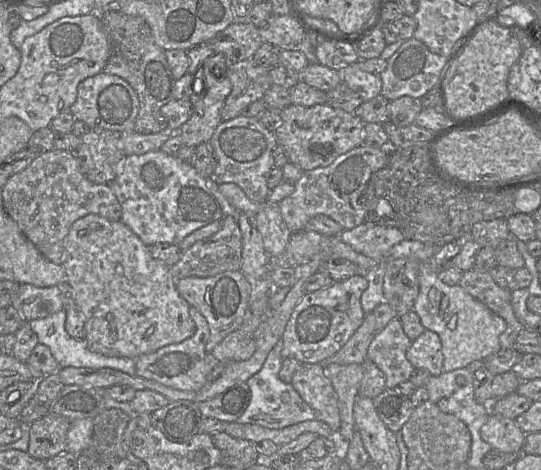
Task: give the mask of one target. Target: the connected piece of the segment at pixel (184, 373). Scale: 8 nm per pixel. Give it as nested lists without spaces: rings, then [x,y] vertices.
[[[190,306],[189,311],[192,320],[195,322],[195,334],[180,343],[170,344],[137,357],[137,376],[184,391],[198,391],[207,384],[210,373],[218,362],[206,349],[210,335],[207,320],[196,308]]]

